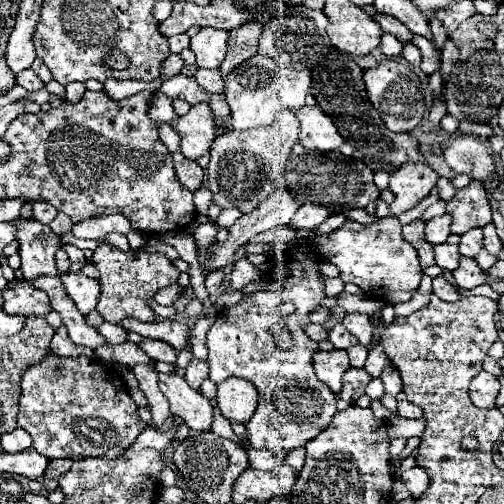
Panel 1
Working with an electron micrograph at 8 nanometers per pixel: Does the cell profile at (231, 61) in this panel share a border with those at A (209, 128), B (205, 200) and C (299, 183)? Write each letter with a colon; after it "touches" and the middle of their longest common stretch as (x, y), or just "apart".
A: apart
B: apart
C: apart

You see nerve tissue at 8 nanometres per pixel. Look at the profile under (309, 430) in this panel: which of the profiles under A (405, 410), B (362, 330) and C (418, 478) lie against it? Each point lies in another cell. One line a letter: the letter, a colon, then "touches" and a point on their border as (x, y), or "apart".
A: apart
B: apart
C: apart

